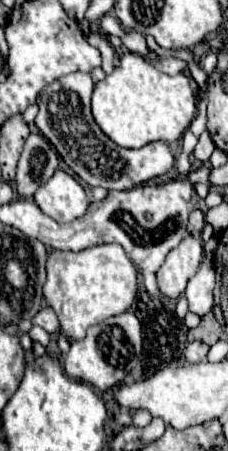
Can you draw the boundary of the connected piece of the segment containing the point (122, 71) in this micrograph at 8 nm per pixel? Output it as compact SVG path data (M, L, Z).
M126 52L120 58L120 66L108 74L102 82L94 84L94 94L92 94L92 114L100 130L118 146L122 148L142 148L148 142L166 142L174 144L182 138L184 130L190 126L190 122L196 116L196 98L194 90L190 86L190 78L186 74L176 74L168 76L162 70L158 70L150 60Z

